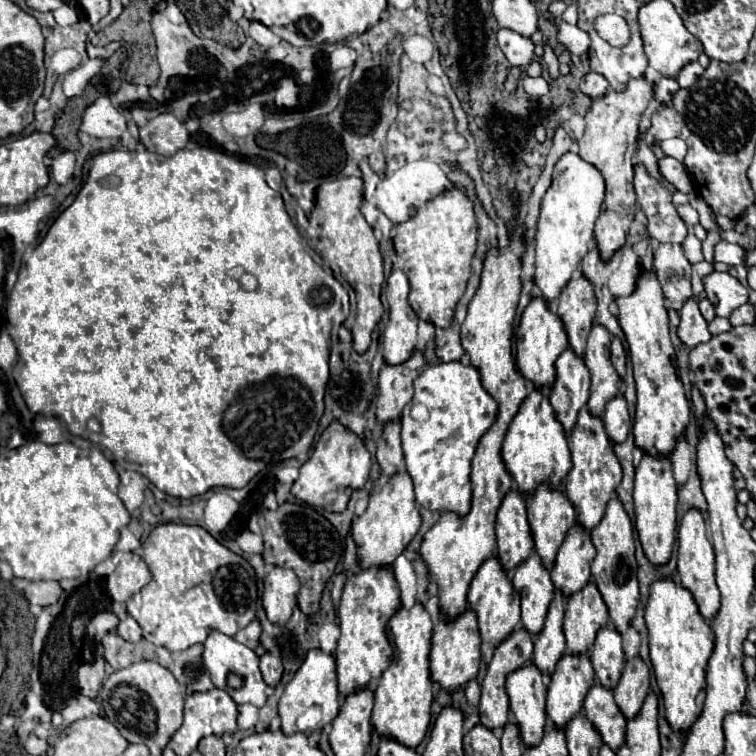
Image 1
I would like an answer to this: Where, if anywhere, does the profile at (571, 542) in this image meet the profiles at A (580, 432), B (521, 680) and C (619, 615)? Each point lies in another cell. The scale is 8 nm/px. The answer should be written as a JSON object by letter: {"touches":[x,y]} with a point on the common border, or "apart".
{"A":{"touches":[583,528]},"B":"apart","C":{"touches":[593,557]}}

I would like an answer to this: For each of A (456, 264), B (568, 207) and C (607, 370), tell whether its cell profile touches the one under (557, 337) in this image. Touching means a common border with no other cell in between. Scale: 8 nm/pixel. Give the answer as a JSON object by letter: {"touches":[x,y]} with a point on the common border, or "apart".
{"A":"apart","B":{"touches":[546,302]},"C":"apart"}

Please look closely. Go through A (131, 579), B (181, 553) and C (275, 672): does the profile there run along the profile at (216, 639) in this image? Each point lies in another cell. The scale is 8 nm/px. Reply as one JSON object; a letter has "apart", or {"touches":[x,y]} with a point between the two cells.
{"A":"apart","B":{"touches":[220,632]},"C":{"touches":[261,672]}}

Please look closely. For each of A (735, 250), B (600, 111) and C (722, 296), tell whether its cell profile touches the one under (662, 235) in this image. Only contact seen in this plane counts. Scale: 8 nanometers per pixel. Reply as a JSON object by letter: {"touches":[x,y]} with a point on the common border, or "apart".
{"A":"apart","B":{"touches":[635,197]},"C":"apart"}

